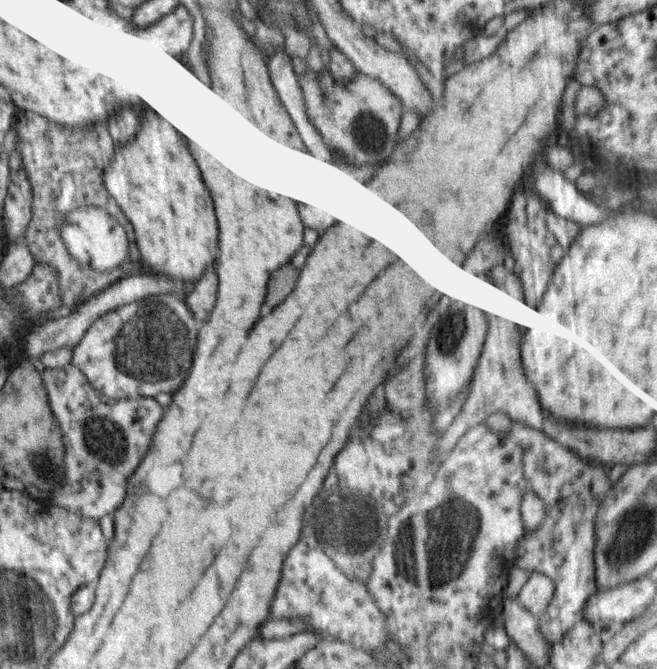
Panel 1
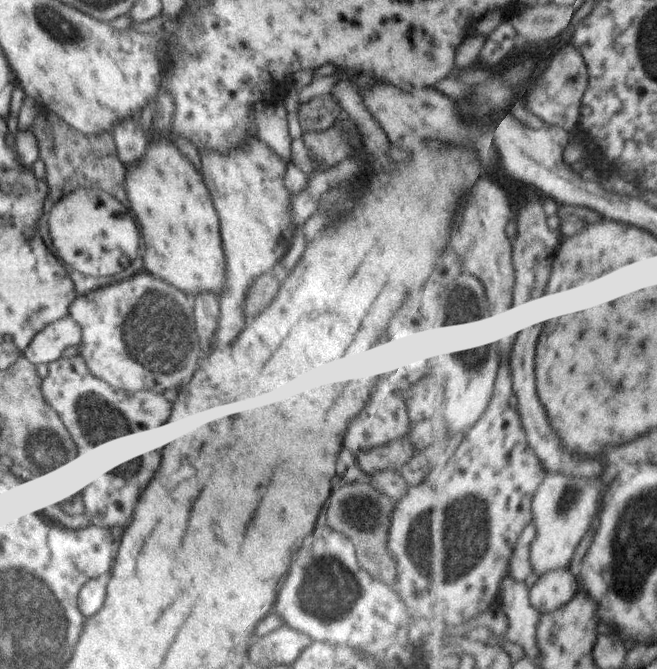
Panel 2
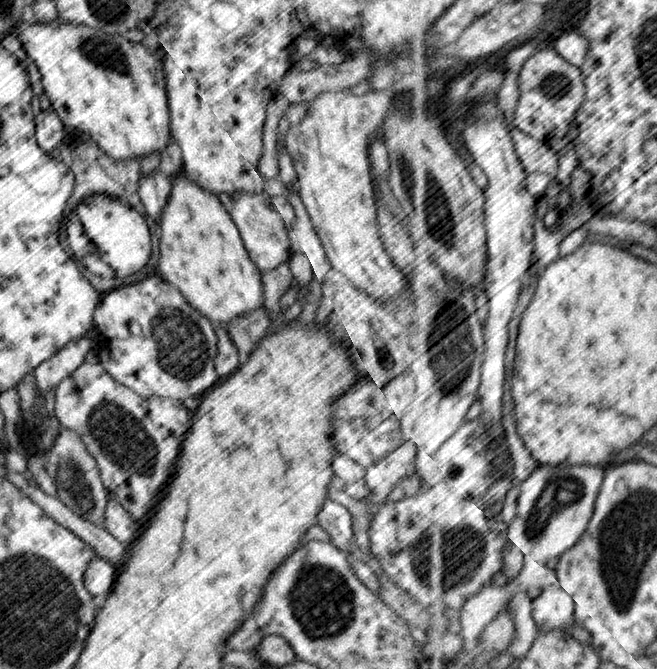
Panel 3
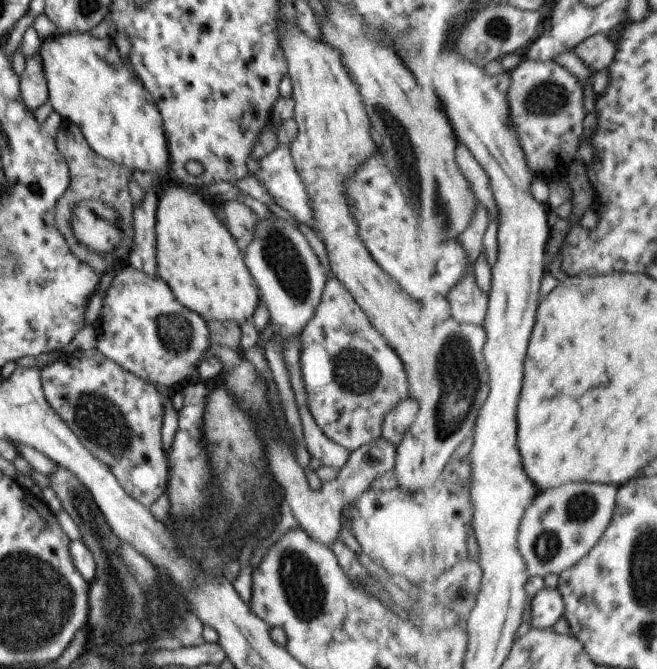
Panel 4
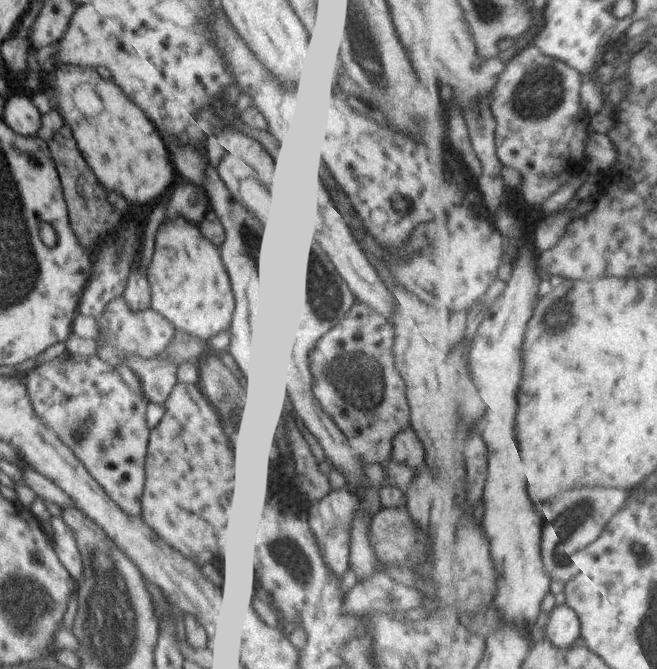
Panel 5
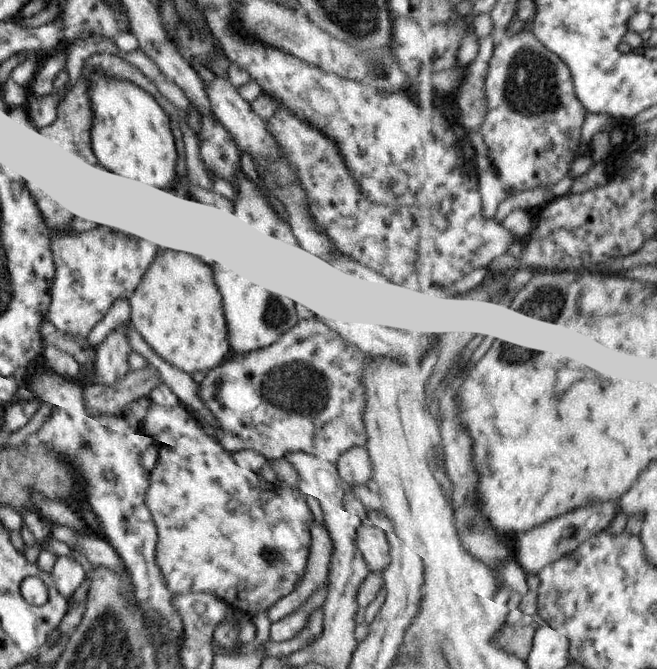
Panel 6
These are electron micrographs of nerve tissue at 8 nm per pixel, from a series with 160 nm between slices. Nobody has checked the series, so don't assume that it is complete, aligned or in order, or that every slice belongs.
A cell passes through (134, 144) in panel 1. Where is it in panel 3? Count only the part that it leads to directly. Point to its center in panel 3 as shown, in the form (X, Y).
(200, 254)

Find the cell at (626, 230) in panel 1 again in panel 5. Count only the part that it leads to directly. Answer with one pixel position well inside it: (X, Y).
(640, 346)

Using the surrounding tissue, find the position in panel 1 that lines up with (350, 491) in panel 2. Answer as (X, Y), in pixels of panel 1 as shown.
(331, 505)

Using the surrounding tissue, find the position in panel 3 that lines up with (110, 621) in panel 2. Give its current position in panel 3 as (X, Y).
(119, 608)

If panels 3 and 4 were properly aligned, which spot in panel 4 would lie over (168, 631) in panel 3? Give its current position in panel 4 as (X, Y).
(160, 620)

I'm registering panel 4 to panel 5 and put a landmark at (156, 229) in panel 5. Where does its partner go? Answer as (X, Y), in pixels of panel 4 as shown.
(162, 223)

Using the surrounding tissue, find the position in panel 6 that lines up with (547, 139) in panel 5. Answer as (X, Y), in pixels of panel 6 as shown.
(539, 128)

